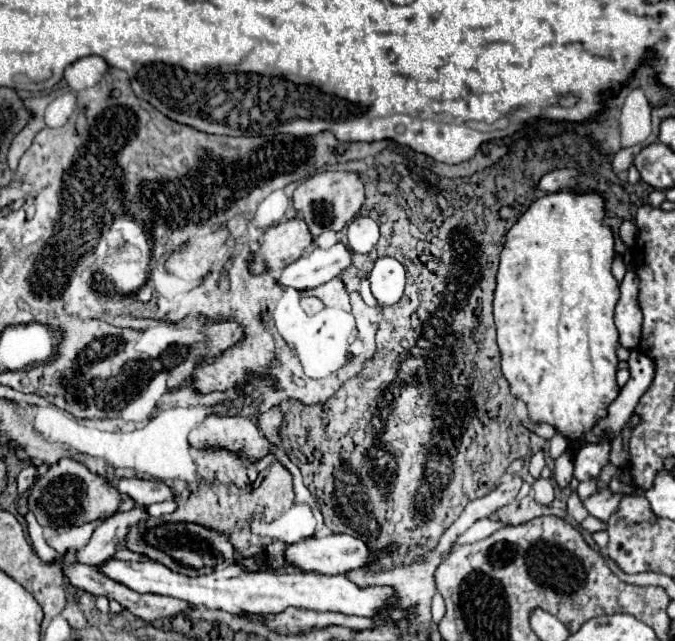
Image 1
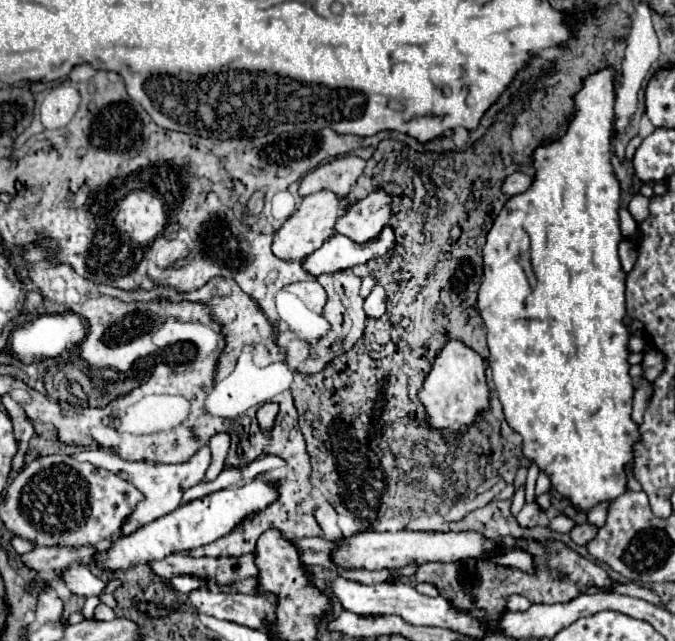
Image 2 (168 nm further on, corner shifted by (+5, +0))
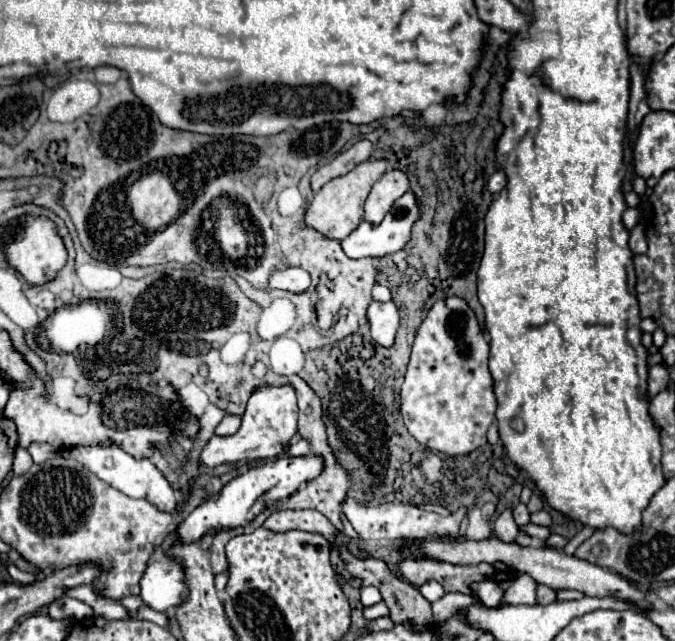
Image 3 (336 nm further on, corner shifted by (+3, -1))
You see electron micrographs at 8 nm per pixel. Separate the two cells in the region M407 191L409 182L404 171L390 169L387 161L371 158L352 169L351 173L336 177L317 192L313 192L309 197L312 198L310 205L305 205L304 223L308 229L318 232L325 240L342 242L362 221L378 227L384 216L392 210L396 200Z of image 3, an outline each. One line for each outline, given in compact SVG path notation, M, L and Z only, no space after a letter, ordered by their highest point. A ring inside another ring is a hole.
M371 158L352 169L351 173L325 183L322 188L310 195L309 198L312 198L310 205L308 203L305 205L304 223L306 227L313 232L318 232L325 240L342 242L362 222L366 198L374 183L379 181L389 169L387 161Z
M395 168L387 170L387 173L374 183L366 198L362 221L378 227L384 220L384 216L392 210L396 200L403 197L407 191L409 191L409 182L404 171Z

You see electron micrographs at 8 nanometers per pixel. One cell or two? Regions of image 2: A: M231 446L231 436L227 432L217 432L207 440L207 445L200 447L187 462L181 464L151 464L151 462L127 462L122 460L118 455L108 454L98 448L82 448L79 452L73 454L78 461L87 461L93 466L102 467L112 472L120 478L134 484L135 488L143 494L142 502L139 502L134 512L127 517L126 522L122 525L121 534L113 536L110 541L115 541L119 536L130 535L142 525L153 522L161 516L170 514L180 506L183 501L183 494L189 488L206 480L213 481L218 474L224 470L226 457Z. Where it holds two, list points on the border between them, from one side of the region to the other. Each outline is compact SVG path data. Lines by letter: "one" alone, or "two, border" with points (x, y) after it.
A: two, border (207, 445), (210, 451), (210, 462), (204, 472), (205, 478)

